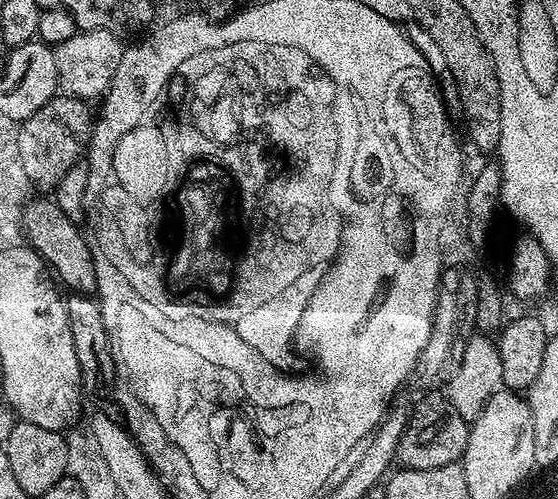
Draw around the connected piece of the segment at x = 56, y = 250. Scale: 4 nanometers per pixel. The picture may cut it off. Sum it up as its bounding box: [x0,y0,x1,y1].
[22,200,96,295]

